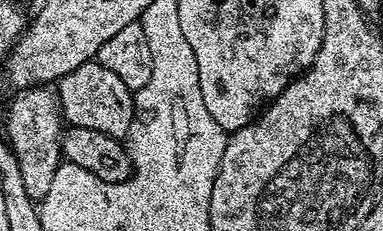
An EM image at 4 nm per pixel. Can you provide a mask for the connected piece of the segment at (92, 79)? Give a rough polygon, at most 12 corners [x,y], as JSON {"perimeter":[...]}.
{"perimeter":[[95,61],[55,88],[68,127],[123,140],[134,93]]}

